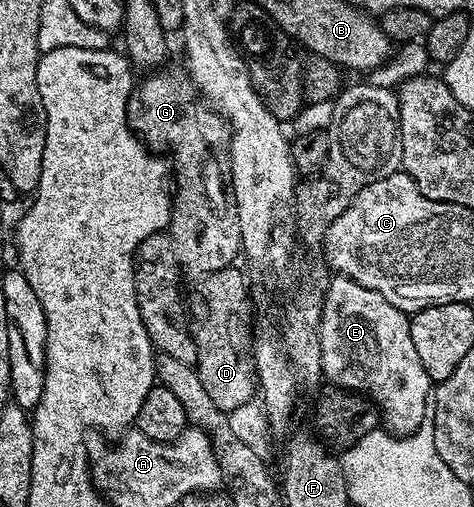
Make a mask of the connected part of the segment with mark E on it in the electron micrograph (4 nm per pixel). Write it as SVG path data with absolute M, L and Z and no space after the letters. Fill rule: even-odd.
M335 275L326 291L318 333L322 376L338 388L347 388L350 392L357 392L359 396L368 397L378 409L381 423L395 436L411 436L420 426L420 422L428 418L432 381L428 378L428 370L424 370L424 365L416 355L410 316L392 306L388 298L376 294L376 290L368 290L368 286L360 286L360 282L352 278Z

